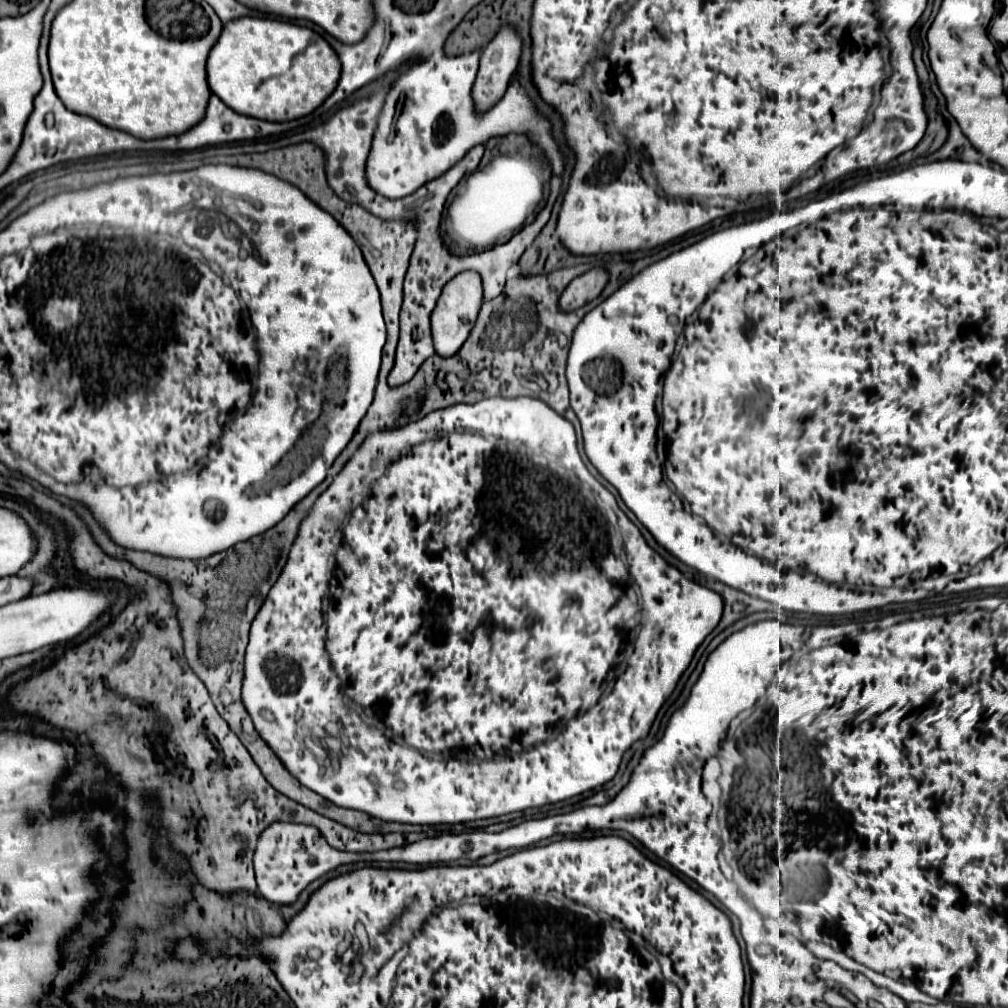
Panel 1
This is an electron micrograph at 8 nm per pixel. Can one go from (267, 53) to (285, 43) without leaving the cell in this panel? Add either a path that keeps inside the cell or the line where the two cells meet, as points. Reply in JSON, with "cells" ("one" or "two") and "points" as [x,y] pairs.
{"cells":"one","points":[[275,47]]}

